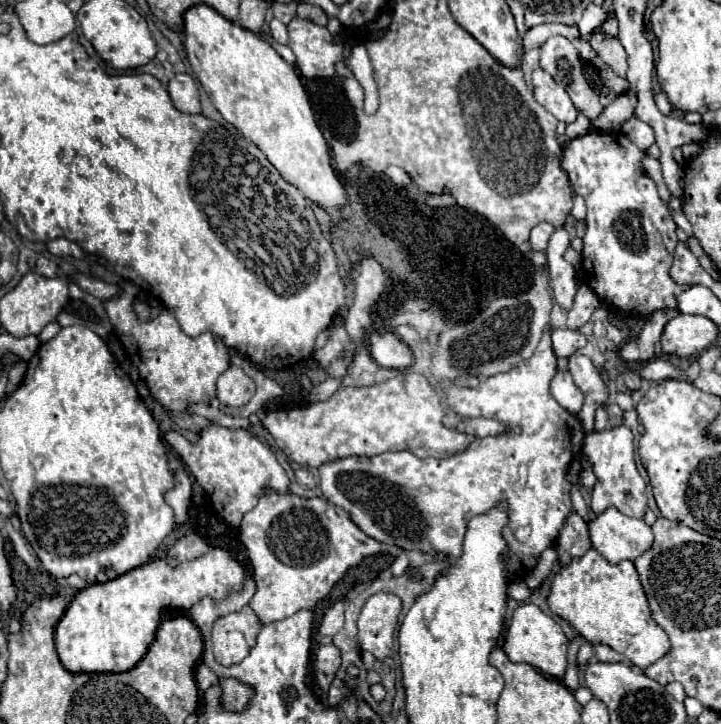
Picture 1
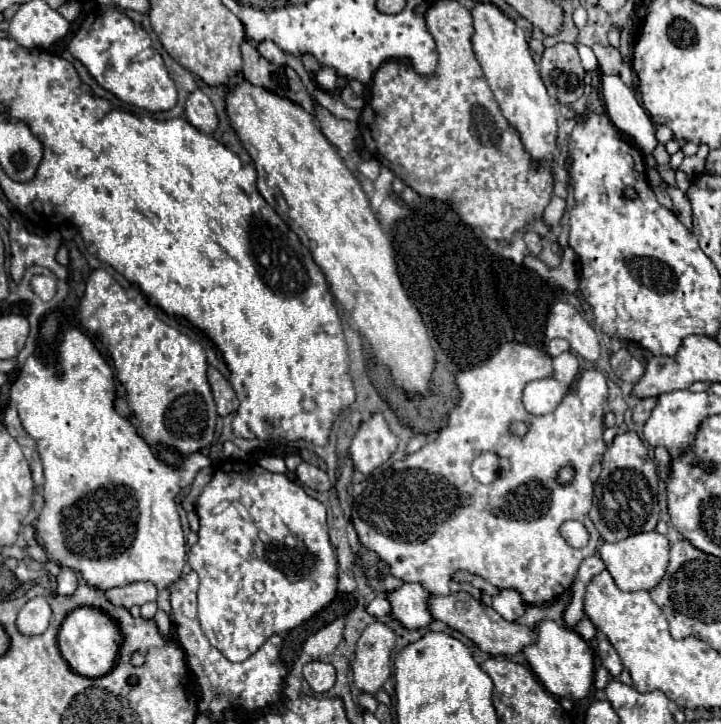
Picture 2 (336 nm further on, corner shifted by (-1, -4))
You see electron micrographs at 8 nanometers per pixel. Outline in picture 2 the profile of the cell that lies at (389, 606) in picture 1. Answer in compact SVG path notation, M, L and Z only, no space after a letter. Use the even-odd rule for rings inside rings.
M372 622L360 636L356 644L356 658L352 662L352 672L354 672L354 686L360 692L376 696L376 692L382 690L382 684L390 676L390 652L394 650L396 644L396 634L382 622Z

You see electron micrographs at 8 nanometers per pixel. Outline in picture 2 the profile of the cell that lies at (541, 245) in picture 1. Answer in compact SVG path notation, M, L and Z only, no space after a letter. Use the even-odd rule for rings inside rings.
M552 196L552 200L550 200L550 204L546 206L542 218L544 218L544 222L546 222L550 228L554 228L554 226L560 224L560 220L562 220L562 216L564 216L564 210L566 210L566 200L560 198L560 196Z

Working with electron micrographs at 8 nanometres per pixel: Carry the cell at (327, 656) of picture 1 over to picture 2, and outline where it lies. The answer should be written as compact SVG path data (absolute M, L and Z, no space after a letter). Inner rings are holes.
M314 660L314 662L308 662L308 664L304 666L302 676L304 676L304 680L308 682L308 686L310 686L314 692L324 694L324 692L328 692L328 690L334 686L336 670L334 670L332 664Z

